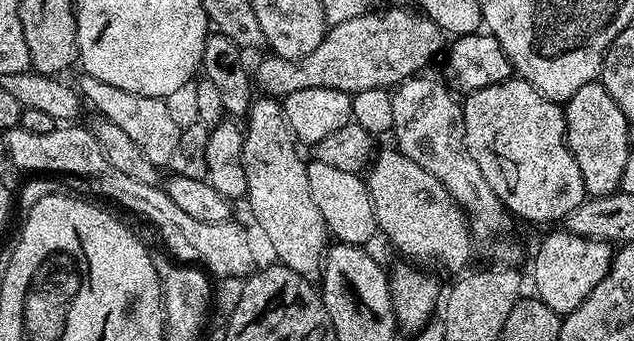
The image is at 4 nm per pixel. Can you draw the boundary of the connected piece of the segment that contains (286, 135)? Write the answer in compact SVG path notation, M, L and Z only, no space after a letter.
M275 97L256 98L247 110L243 132L243 164L247 178L245 203L251 206L251 215L263 230L272 253L279 258L276 260L293 269L293 273L315 277L323 269L329 232L313 201L307 163L299 156L298 149L296 137L283 116L282 102Z

